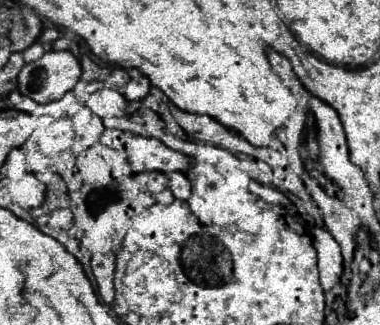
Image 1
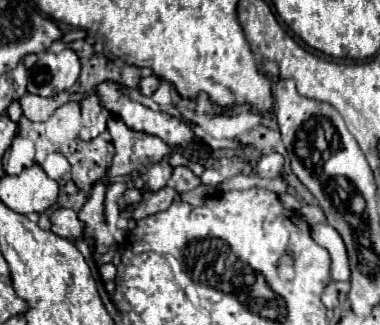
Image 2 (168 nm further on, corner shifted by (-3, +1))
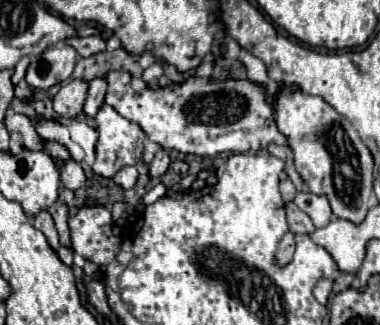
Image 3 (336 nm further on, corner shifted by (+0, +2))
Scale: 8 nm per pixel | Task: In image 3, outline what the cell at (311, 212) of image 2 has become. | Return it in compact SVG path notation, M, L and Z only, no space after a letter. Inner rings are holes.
M297 193L293 203L311 217L315 227L325 227L333 217L331 207L329 207L325 197L319 197L319 195L313 195L313 193Z

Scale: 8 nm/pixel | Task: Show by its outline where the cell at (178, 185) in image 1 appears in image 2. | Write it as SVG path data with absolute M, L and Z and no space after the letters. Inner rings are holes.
M176 166L172 174L172 186L178 194L182 194L186 190L194 190L196 186L200 186L200 178L194 176L188 166Z

